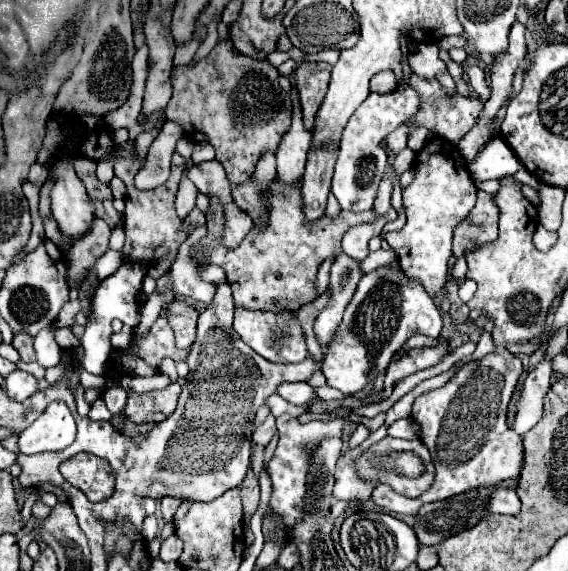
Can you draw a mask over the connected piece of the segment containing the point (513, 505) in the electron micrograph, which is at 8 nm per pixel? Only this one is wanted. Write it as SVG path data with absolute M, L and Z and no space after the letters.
M495 488L491 500L489 500L489 506L487 506L487 512L491 514L519 514L519 508L521 508L521 502L519 502L519 496L515 494L513 488Z

